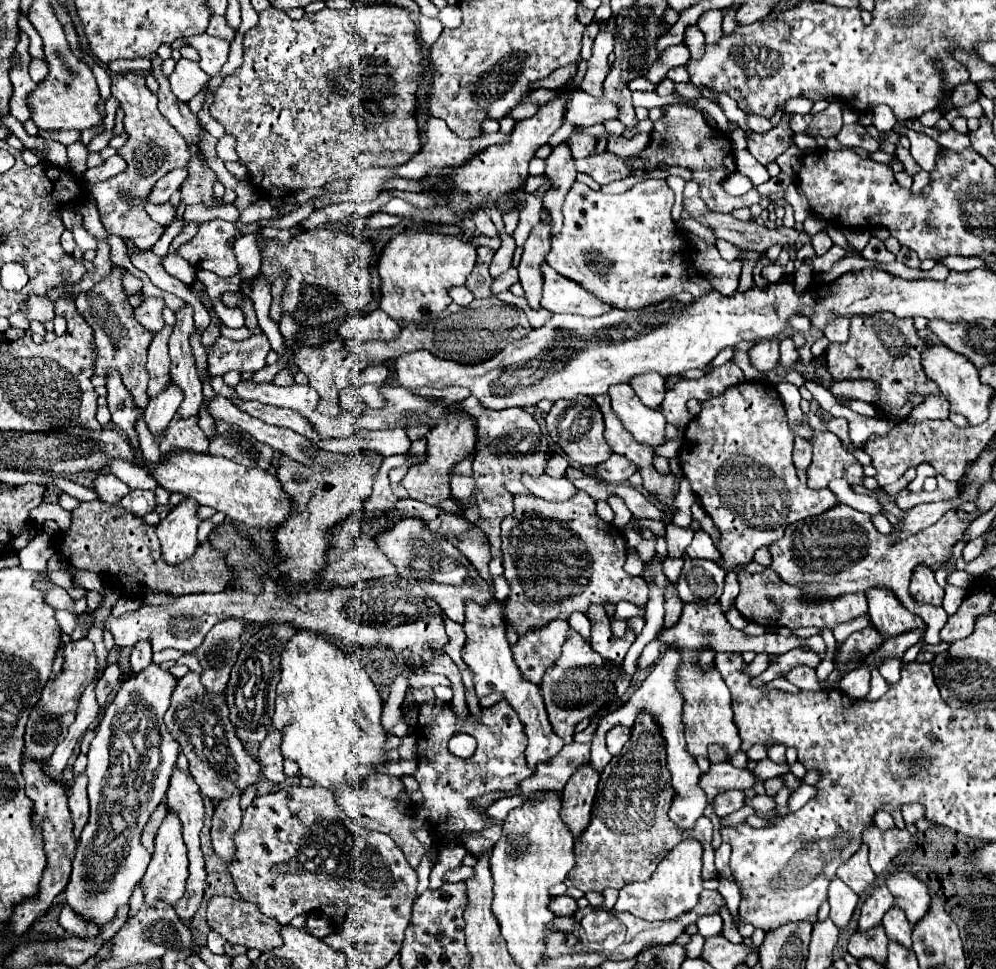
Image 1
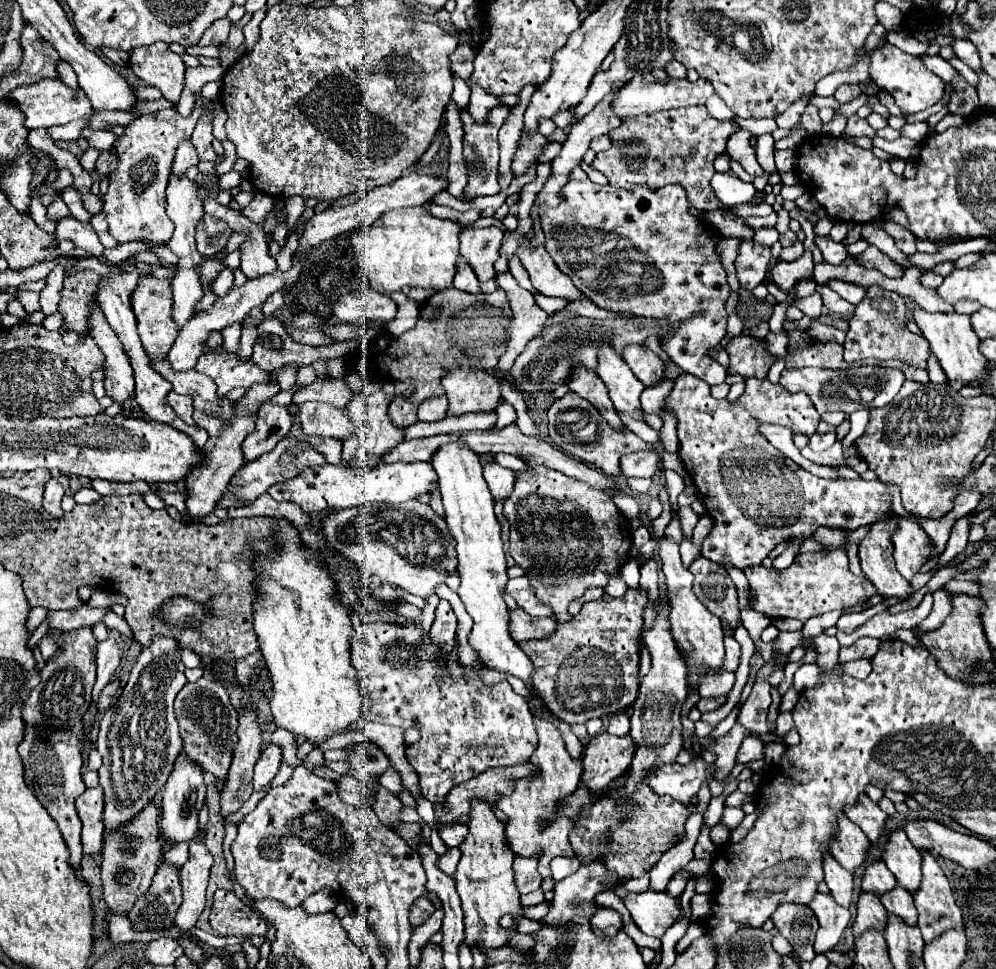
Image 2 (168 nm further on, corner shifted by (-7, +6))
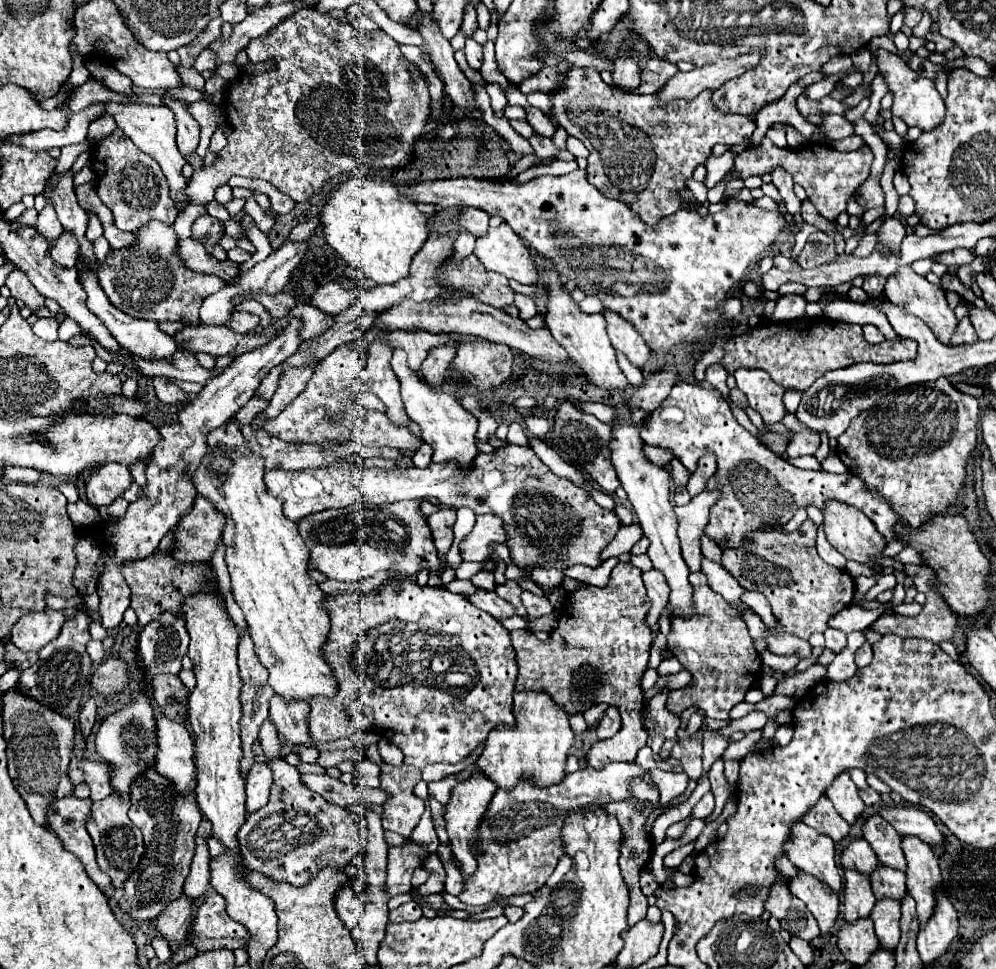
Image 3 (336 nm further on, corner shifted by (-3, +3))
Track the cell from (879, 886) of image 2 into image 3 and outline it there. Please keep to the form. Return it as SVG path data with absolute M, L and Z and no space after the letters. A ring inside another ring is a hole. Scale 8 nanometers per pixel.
M863 838L853 840L847 848L843 848L841 852L841 864L845 868L857 868L859 872L873 872L873 868L877 868L877 856L873 852L873 848L869 846L869 842L865 842Z

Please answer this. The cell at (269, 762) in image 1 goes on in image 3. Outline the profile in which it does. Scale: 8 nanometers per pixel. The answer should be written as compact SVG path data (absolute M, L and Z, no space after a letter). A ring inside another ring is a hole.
M255 764L247 774L247 802L245 810L255 812L263 808L269 800L269 788L271 788L271 772L269 768L263 768L265 764Z

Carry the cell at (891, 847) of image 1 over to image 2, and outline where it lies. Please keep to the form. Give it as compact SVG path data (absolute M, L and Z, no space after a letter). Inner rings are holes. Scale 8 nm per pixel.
M861 795L861 801L857 803L857 807L853 809L845 809L845 815L861 827L861 831L869 837L869 841L873 845L879 843L881 835L883 835L883 829L889 821L889 815L885 811L879 809L877 803L873 803L867 795Z

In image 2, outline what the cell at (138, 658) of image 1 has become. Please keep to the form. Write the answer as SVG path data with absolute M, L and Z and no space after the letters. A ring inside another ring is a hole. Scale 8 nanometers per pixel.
M113 611L105 615L105 625L107 625L109 629L117 629L117 631L119 631L121 635L125 635L127 639L133 639L133 637L135 637L133 631L131 631L131 627L129 627L129 623L127 623L123 617L115 615Z

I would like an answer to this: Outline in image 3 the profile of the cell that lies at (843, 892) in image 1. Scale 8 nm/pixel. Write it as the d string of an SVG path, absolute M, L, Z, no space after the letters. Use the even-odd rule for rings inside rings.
M793 822L787 842L783 844L785 856L801 870L825 880L835 892L841 890L841 874L835 860L835 844L823 832L809 828L803 822Z

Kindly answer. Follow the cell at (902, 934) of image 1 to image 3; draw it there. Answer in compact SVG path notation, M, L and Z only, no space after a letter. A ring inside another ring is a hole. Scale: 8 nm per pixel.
M881 862L877 864L877 870L869 874L869 880L871 880L871 888L873 888L875 898L893 896L893 898L901 900L907 892L905 874L899 872L899 870L893 870L893 868L889 868Z

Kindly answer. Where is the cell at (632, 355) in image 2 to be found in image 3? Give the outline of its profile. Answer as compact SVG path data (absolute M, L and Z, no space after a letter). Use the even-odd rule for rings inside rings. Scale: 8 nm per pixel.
M603 310L605 322L607 322L607 334L613 344L613 348L621 350L635 366L643 366L649 360L649 346L645 344L643 336L633 328L629 320L619 316L617 312Z

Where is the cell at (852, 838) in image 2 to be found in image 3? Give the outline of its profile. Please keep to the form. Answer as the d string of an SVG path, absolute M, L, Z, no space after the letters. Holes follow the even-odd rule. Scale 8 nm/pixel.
M821 796L819 802L801 816L801 820L807 826L831 836L833 842L841 842L849 832L849 824L839 816L839 812L833 808L833 802L827 796Z

